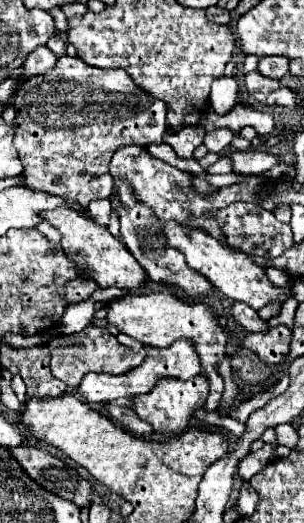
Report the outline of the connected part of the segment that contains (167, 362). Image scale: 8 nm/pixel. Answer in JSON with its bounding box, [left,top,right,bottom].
[78,339,200,403]

